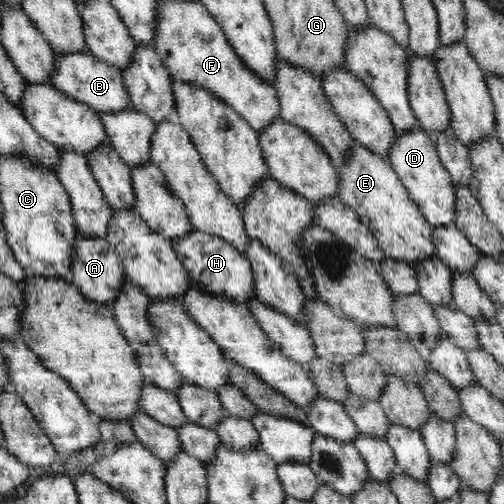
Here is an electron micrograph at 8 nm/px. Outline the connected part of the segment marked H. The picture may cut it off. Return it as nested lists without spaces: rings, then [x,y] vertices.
[[[192,230],[185,238],[175,239],[173,248],[191,277],[194,286],[198,285],[211,294],[227,296],[236,303],[248,303],[256,296],[254,274],[248,259],[228,242],[218,236]]]

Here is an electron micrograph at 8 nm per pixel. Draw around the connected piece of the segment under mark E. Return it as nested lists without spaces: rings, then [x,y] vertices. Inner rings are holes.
[[[357,141],[346,156],[340,172],[340,196],[338,200],[355,210],[360,221],[372,231],[377,244],[392,259],[414,268],[421,259],[437,257],[433,241],[432,225],[426,221],[418,205],[410,198],[404,183],[396,174],[388,157],[369,152]]]

